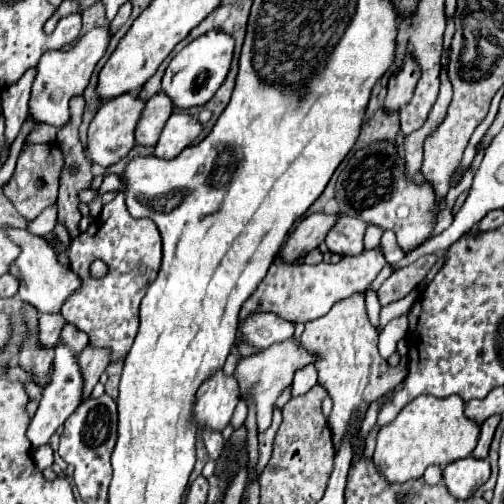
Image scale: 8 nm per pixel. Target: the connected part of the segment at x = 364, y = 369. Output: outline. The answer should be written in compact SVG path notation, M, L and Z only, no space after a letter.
M354 294L346 300L340 300L338 304L332 306L332 310L326 316L308 322L300 342L302 342L304 348L314 352L316 356L322 356L316 362L316 368L318 368L320 386L326 388L328 396L334 402L334 408L328 416L334 452L340 448L352 420L356 420L356 426L354 426L350 444L352 444L352 450L358 450L358 446L362 444L360 426L362 426L362 420L364 420L368 406L374 400L378 400L380 396L384 396L388 390L396 388L404 380L408 360L402 358L402 362L396 368L390 368L388 362L384 358L380 358L378 334L372 328L372 324L368 322L368 314L366 314L362 294Z

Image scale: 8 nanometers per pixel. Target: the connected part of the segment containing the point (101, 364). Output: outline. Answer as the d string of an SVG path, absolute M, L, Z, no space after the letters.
M86 348L80 356L78 356L78 366L82 368L82 376L84 376L84 386L82 386L82 402L86 398L90 398L92 388L96 386L98 378L102 376L102 372L108 366L108 352L104 348Z

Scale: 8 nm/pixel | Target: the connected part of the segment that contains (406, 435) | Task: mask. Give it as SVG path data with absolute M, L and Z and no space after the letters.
M418 396L390 424L380 428L376 452L374 452L374 464L390 482L406 482L412 478L420 478L422 472L432 464L438 464L444 468L450 462L470 456L472 450L476 448L478 434L480 434L480 426L474 420L464 416L464 402L460 396L448 396L442 400L434 396Z

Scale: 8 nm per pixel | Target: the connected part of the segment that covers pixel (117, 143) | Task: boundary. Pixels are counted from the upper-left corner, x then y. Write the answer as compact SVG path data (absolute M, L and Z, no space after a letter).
M122 94L112 100L106 100L100 106L100 110L96 112L96 116L88 128L88 150L86 150L88 158L102 168L108 168L108 166L116 164L120 158L124 158L136 144L134 130L142 116L142 110L144 110L144 100L140 100L134 94Z

